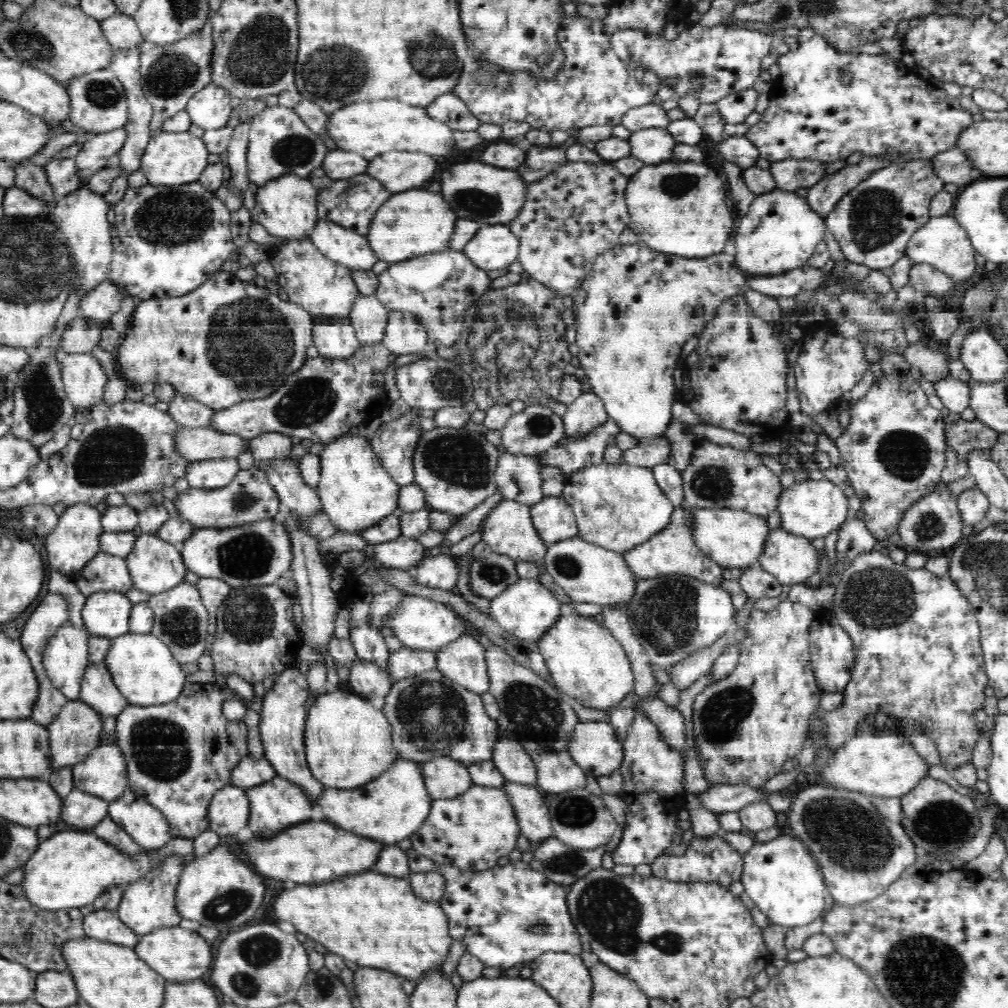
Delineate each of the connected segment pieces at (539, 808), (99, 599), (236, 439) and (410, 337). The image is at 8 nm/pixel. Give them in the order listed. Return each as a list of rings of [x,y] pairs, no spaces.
[[[507,780],[500,787],[509,793],[522,836],[534,840],[536,844],[554,837],[547,796],[542,796],[536,787],[523,786]]]
[[[116,591],[90,594],[81,610],[84,628],[90,635],[118,638],[129,632],[132,604],[124,593]]]
[[[182,427],[176,436],[176,450],[182,457],[194,461],[238,459],[248,448],[249,440],[234,434],[223,434],[211,427]]]
[[[400,311],[388,312],[388,324],[381,343],[399,356],[421,353],[429,348],[426,329],[414,315]]]

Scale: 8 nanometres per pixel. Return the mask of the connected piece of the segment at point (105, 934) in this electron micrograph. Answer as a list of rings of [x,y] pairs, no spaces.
[[[117,911],[90,912],[83,920],[83,930],[87,938],[133,949],[141,940],[140,935],[120,920]]]

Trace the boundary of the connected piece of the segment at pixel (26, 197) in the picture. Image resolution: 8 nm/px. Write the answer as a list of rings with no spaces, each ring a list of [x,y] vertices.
[[[12,186],[5,190],[5,198],[2,204],[6,218],[16,215],[48,217],[52,206],[44,200],[34,198],[25,190]]]

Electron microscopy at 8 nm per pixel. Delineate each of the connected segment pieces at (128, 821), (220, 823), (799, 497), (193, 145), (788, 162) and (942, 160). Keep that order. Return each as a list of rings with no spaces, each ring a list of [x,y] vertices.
[[[129,788],[116,800],[109,801],[109,816],[147,850],[162,848],[174,837],[162,811]]]
[[[228,785],[209,804],[209,828],[220,836],[236,835],[248,824],[250,805],[243,788]]]
[[[804,480],[794,482],[792,486],[782,490],[780,503],[777,507],[781,526],[795,536],[802,536],[806,539],[826,537],[831,532],[839,531],[846,523],[848,516],[849,497],[837,484],[824,480]]]
[[[166,132],[152,137],[142,156],[140,170],[146,175],[149,184],[154,187],[179,187],[182,184],[196,183],[202,171],[209,166],[209,150],[202,138],[186,132]]]
[[[784,159],[772,162],[769,168],[780,191],[795,192],[797,189],[813,188],[826,174],[826,163],[810,159]]]
[[[960,147],[939,152],[931,158],[934,165],[934,172],[937,173],[945,183],[951,182],[960,187],[978,180],[982,174],[968,159],[966,153]]]

